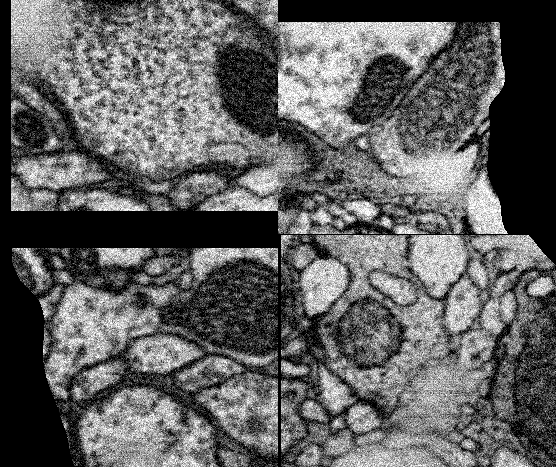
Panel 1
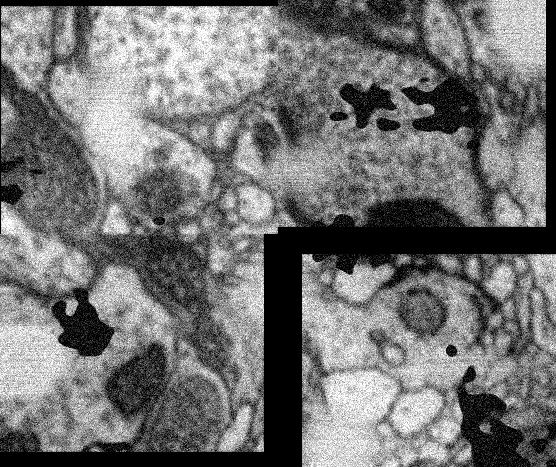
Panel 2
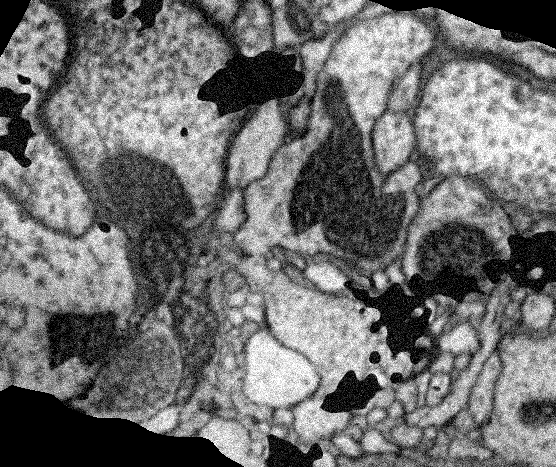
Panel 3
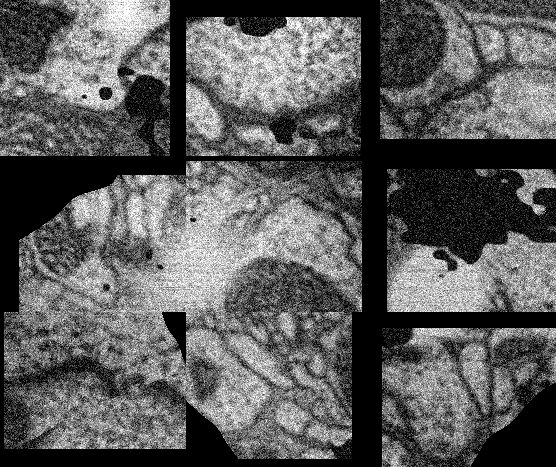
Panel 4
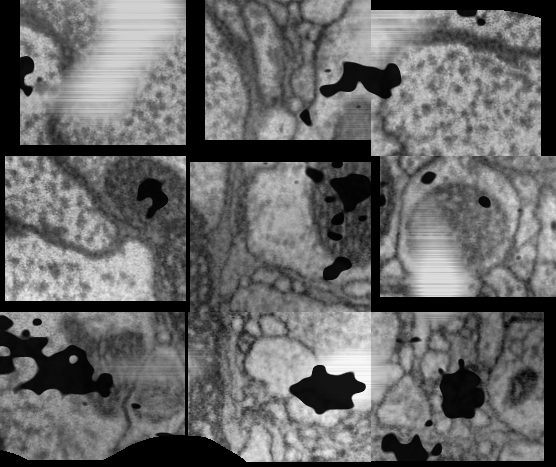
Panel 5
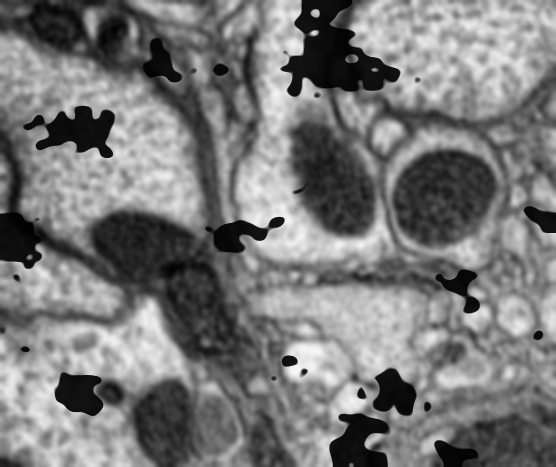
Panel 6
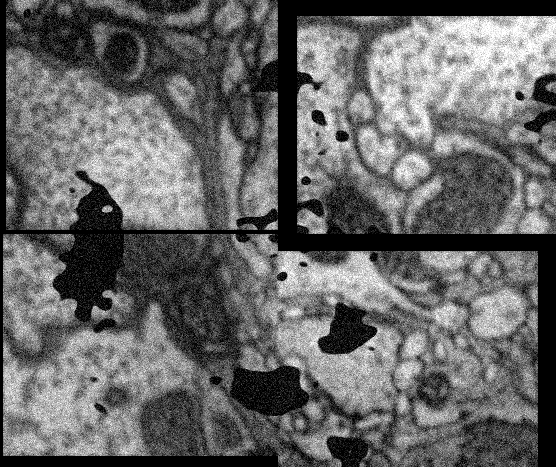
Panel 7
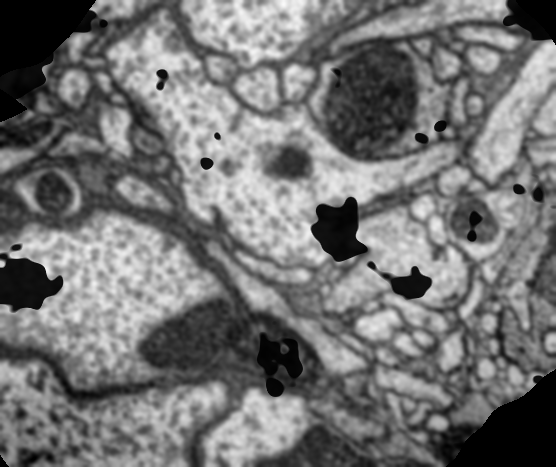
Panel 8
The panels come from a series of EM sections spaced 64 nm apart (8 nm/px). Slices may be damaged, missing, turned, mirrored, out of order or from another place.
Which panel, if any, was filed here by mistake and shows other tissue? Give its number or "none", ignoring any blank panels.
none

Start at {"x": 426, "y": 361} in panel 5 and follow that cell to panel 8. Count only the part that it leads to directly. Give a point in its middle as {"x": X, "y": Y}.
{"x": 451, "y": 180}

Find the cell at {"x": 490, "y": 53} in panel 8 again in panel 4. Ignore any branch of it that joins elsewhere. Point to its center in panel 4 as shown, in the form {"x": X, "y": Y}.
{"x": 288, "y": 416}

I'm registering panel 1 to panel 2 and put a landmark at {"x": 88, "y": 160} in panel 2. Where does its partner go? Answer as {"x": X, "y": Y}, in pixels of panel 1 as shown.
{"x": 240, "y": 355}

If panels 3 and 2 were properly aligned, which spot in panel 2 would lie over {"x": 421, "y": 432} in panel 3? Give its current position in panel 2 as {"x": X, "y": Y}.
{"x": 505, "y": 383}

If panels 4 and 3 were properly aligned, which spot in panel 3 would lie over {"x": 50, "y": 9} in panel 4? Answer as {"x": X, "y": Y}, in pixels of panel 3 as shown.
{"x": 49, "y": 327}

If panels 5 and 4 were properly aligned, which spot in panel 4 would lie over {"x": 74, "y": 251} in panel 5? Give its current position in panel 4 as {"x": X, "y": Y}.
{"x": 135, "y": 45}

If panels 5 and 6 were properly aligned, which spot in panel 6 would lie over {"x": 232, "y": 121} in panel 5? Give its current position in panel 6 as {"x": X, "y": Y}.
{"x": 188, "y": 160}

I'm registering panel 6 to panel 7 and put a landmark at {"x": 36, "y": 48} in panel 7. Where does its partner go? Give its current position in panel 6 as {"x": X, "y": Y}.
{"x": 28, "y": 36}

